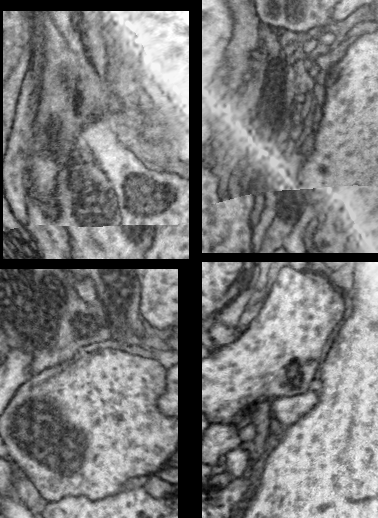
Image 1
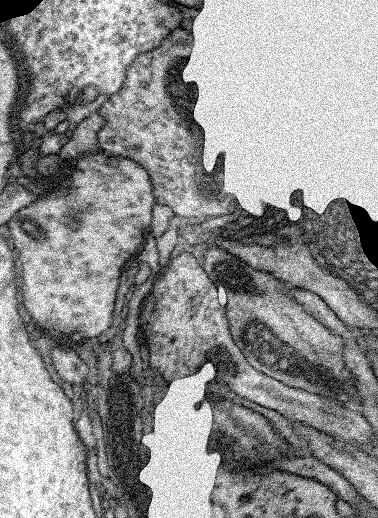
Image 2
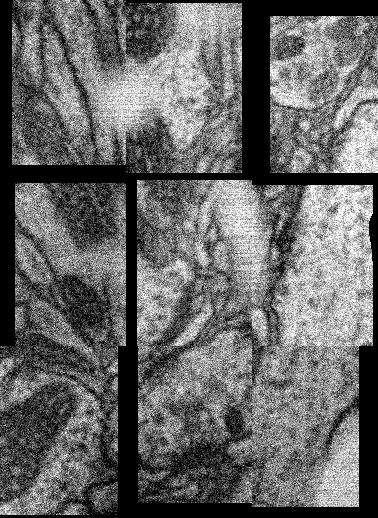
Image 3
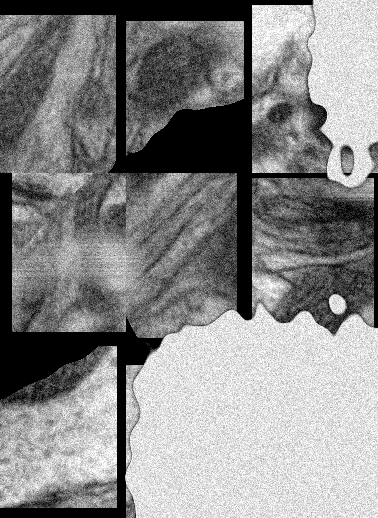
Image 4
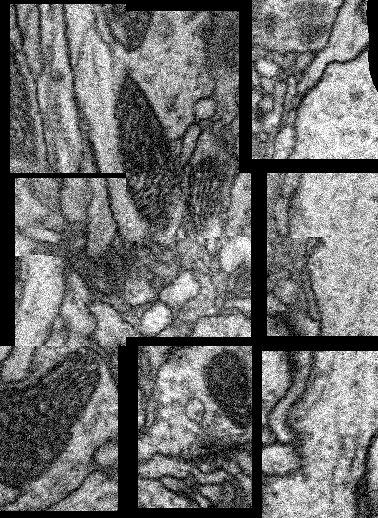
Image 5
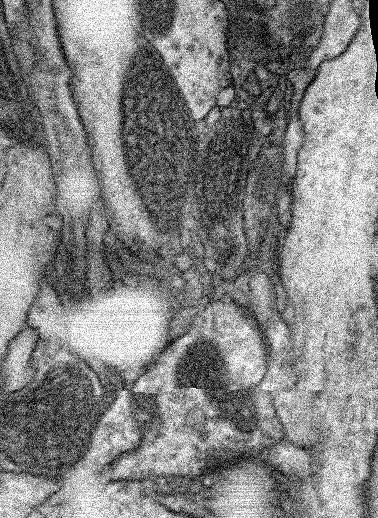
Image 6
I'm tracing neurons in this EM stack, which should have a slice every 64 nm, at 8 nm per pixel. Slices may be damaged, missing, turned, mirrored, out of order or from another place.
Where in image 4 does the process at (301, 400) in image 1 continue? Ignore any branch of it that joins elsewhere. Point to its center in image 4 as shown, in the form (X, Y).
(293, 79)

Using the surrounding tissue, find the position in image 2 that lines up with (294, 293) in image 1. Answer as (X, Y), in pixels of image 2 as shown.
(88, 313)

